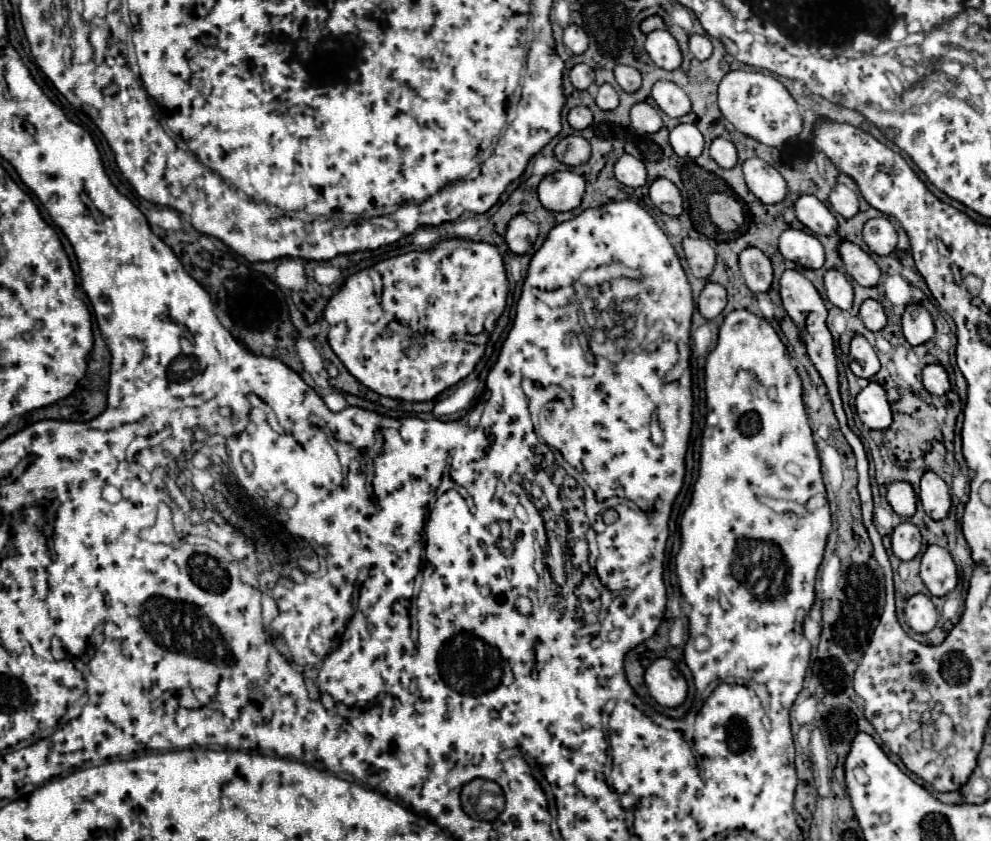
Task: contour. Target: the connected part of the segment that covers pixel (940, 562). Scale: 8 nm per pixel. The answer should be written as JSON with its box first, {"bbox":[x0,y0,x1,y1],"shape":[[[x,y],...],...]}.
{"bbox":[921,546,957,596],"shape":[[[929,546],[921,558],[921,578],[931,596],[945,596],[957,586],[957,566],[941,546]]]}

